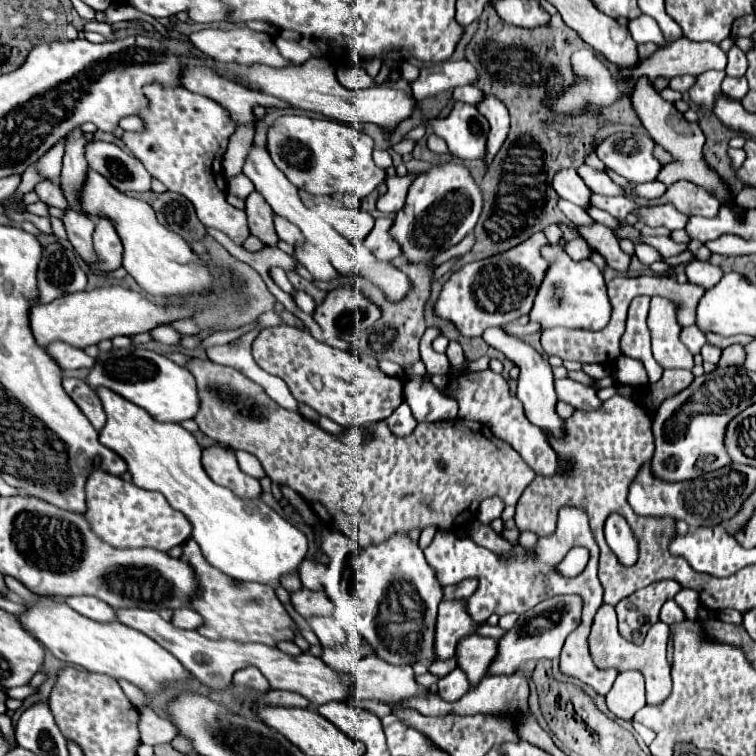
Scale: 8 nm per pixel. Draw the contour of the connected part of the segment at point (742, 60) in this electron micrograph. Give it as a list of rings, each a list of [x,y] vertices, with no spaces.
[[[733,46],[727,52],[727,56],[729,56],[729,62],[727,62],[727,68],[725,68],[727,76],[737,76],[737,78],[743,76],[745,70],[747,70],[747,58],[745,58],[745,54],[737,46]]]

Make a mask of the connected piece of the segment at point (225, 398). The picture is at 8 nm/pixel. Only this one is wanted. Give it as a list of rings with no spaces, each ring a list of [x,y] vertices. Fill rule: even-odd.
[[[191,358],[187,368],[197,380],[201,398],[201,408],[195,416],[199,430],[221,446],[231,446],[235,450],[245,450],[257,456],[267,476],[275,484],[291,486],[307,500],[322,524],[331,527],[328,529],[351,536],[359,546],[385,542],[385,538],[391,538],[397,532],[407,534],[413,528],[423,530],[427,526],[435,526],[439,530],[455,530],[459,526],[467,526],[477,518],[479,504],[485,498],[493,496],[509,504],[501,514],[501,519],[507,521],[514,517],[514,506],[521,492],[535,478],[535,472],[521,460],[521,456],[507,442],[495,438],[491,430],[481,422],[421,422],[405,438],[393,436],[385,422],[373,422],[369,424],[369,430],[373,434],[369,442],[363,440],[363,430],[367,426],[351,428],[345,436],[333,436],[303,418],[299,412],[289,412],[281,408],[265,394],[259,384],[255,384],[235,368],[199,358]]]

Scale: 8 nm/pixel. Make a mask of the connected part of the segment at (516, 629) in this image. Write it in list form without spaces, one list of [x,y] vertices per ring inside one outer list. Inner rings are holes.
[[[553,596],[545,602],[539,602],[533,610],[521,614],[517,624],[499,640],[499,652],[495,662],[491,664],[489,674],[513,674],[521,670],[521,666],[529,660],[539,658],[557,658],[561,654],[561,646],[573,628],[581,624],[581,598],[573,596]]]

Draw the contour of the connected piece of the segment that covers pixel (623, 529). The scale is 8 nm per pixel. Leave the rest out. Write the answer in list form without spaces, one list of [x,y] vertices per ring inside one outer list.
[[[611,514],[607,520],[605,520],[605,540],[609,544],[609,548],[617,554],[617,558],[631,566],[635,564],[637,560],[637,540],[631,532],[631,528],[627,526],[625,518],[621,514]]]

